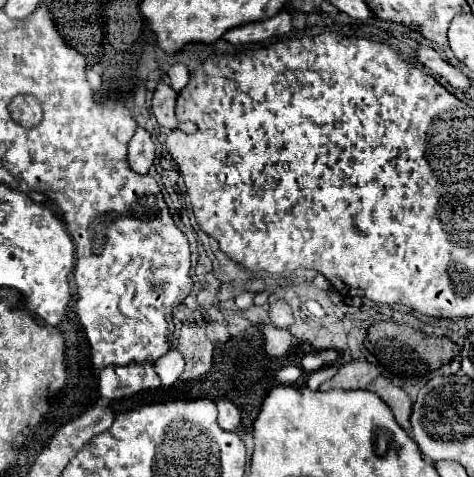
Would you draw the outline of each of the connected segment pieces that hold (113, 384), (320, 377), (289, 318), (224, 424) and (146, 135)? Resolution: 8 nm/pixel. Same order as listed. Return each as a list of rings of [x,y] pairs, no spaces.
[[[152,362],[130,364],[130,366],[110,366],[100,372],[98,392],[108,400],[120,400],[142,390],[158,388],[160,378],[152,368]]]
[[[328,366],[328,368],[316,370],[316,372],[312,372],[312,374],[310,374],[310,378],[308,378],[306,386],[308,386],[310,390],[318,390],[318,386],[320,386],[326,378],[330,378],[332,374],[334,374],[334,366]]]
[[[284,300],[270,304],[270,322],[276,328],[290,328],[294,324],[294,314]]]
[[[218,400],[218,424],[228,432],[236,432],[240,424],[240,412],[230,400]]]
[[[138,126],[136,134],[132,136],[132,140],[128,144],[130,168],[138,174],[146,174],[150,170],[150,166],[154,164],[154,156],[156,156],[156,148],[152,142],[152,134]]]

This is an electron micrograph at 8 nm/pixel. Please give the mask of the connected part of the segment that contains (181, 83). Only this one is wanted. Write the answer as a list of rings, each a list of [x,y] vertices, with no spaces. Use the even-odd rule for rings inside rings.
[[[174,64],[174,66],[170,68],[168,76],[170,76],[170,84],[172,84],[172,88],[174,88],[176,92],[180,92],[180,90],[186,86],[188,70],[186,70],[186,66],[184,66],[184,64]]]

